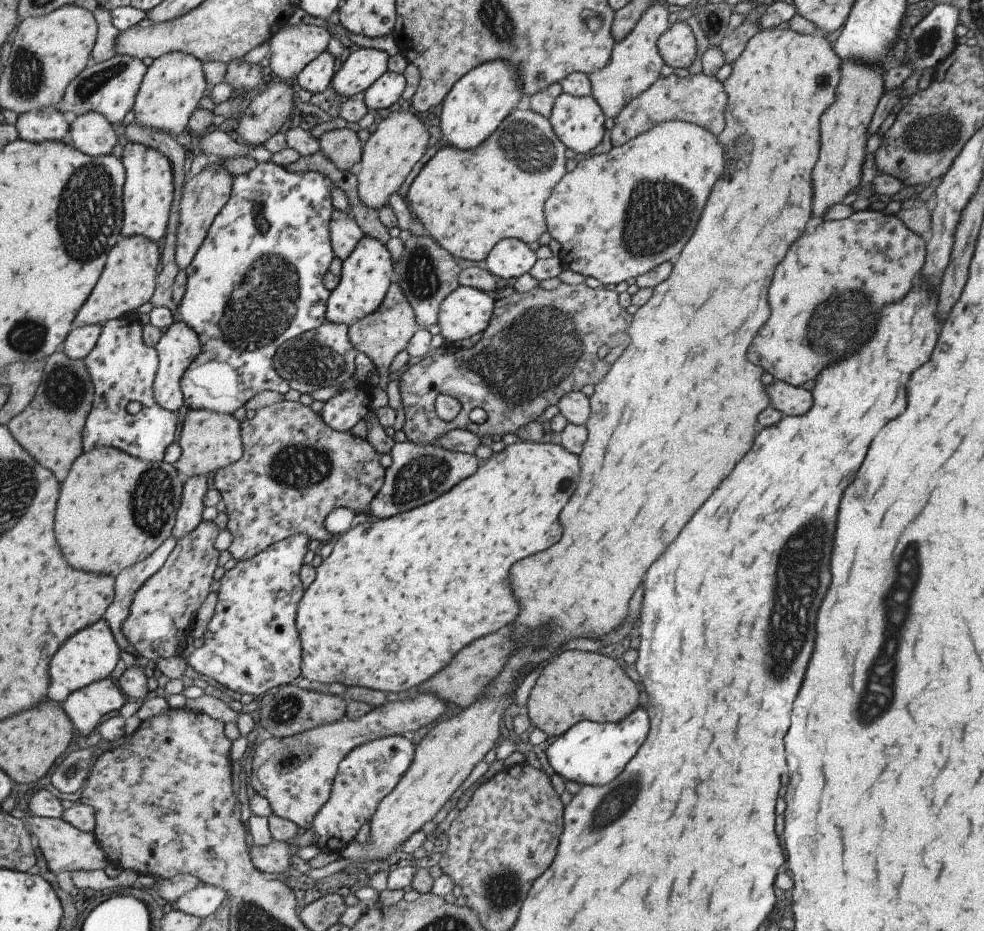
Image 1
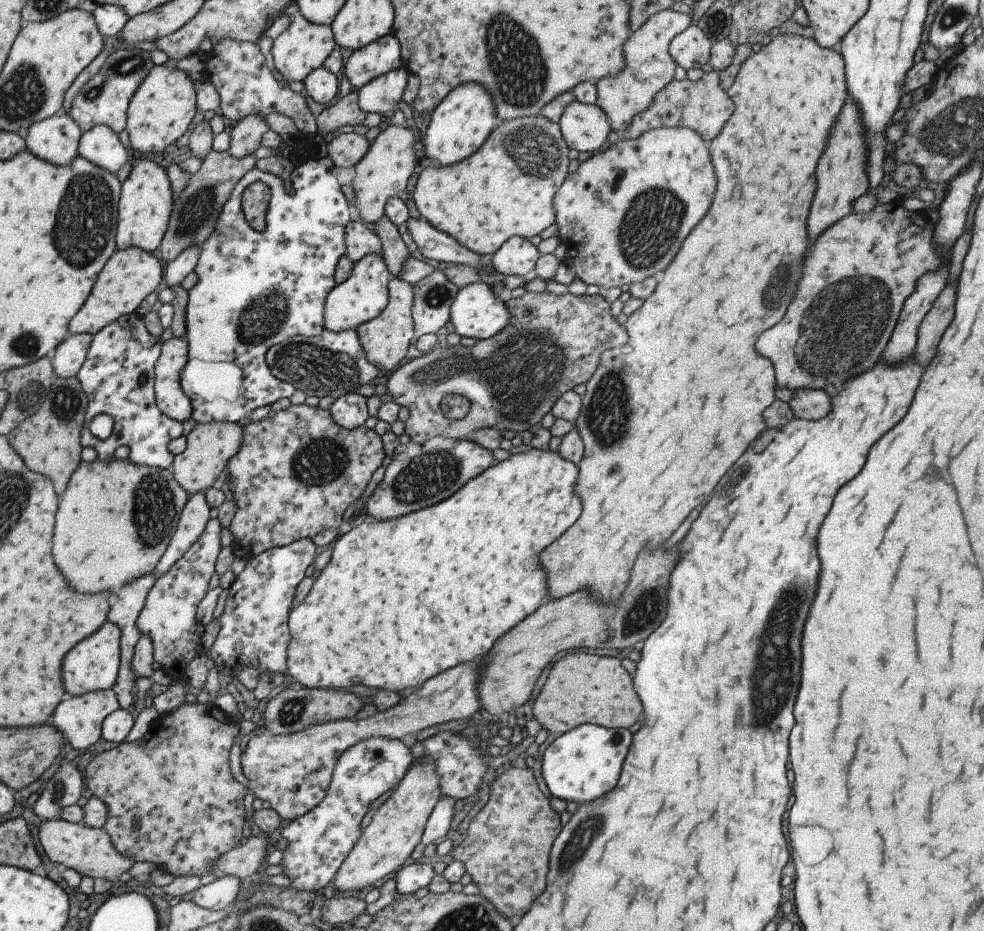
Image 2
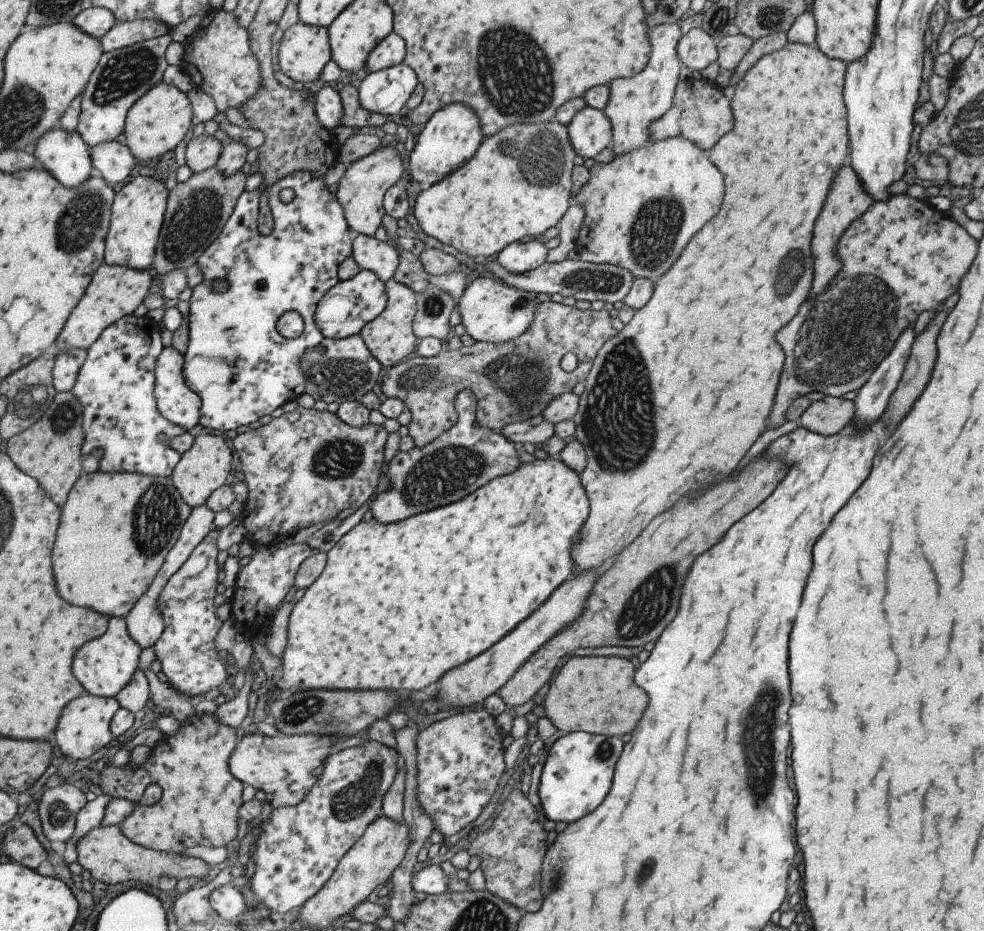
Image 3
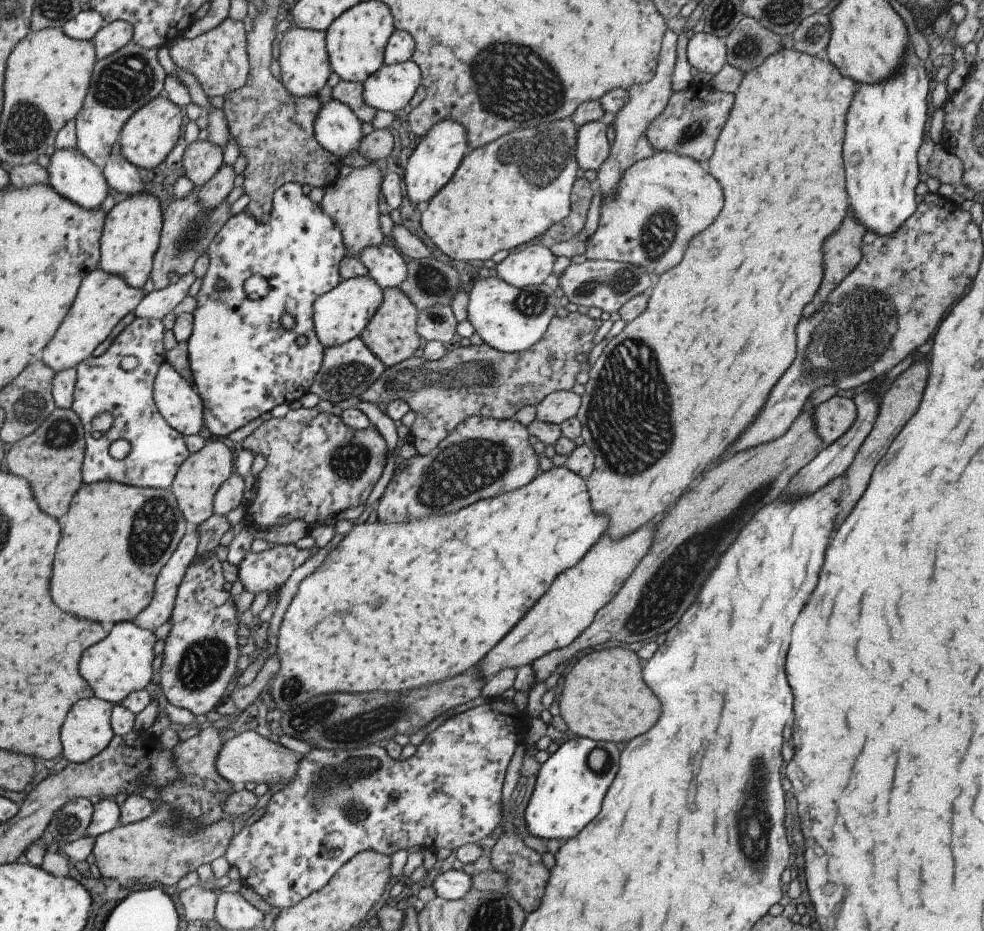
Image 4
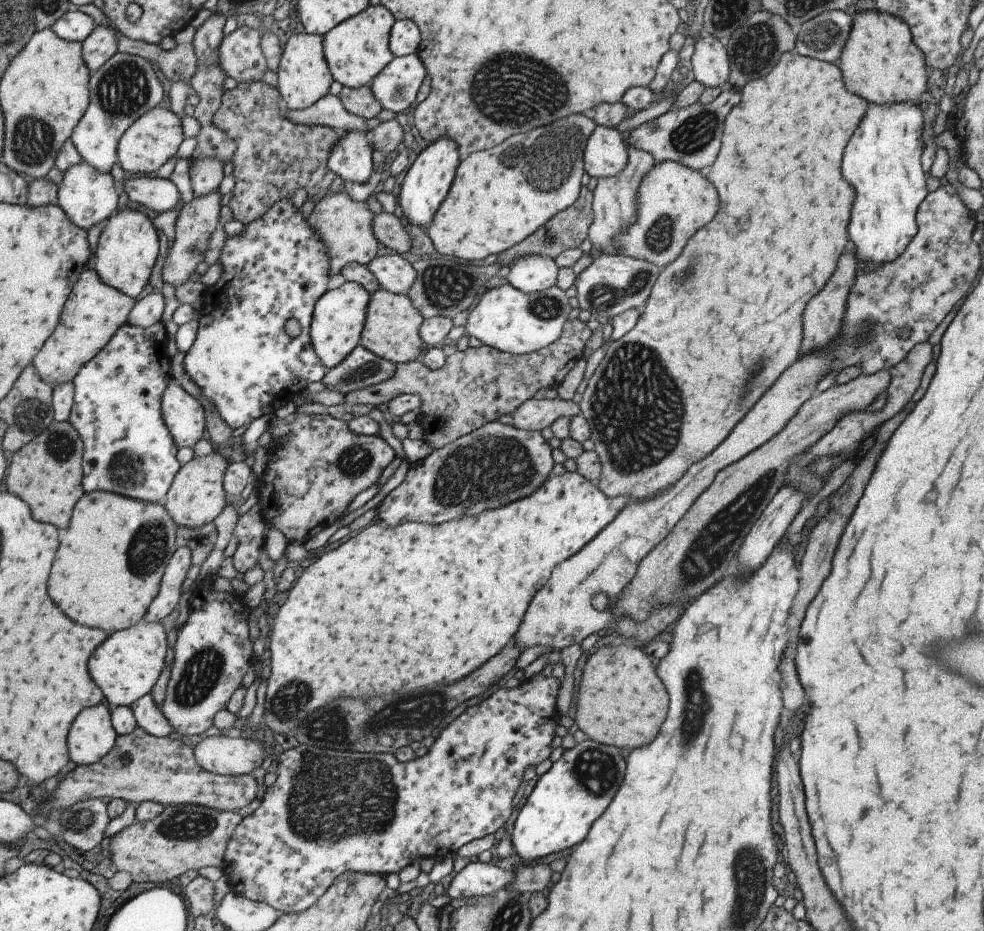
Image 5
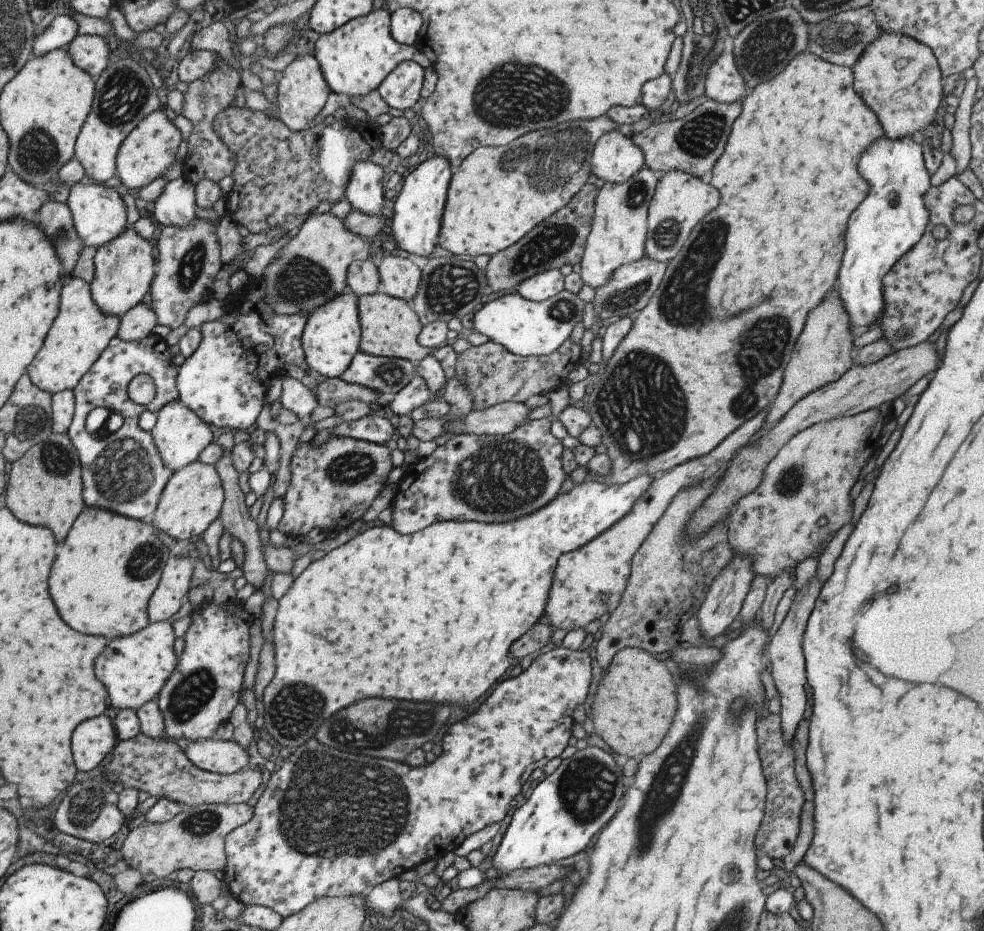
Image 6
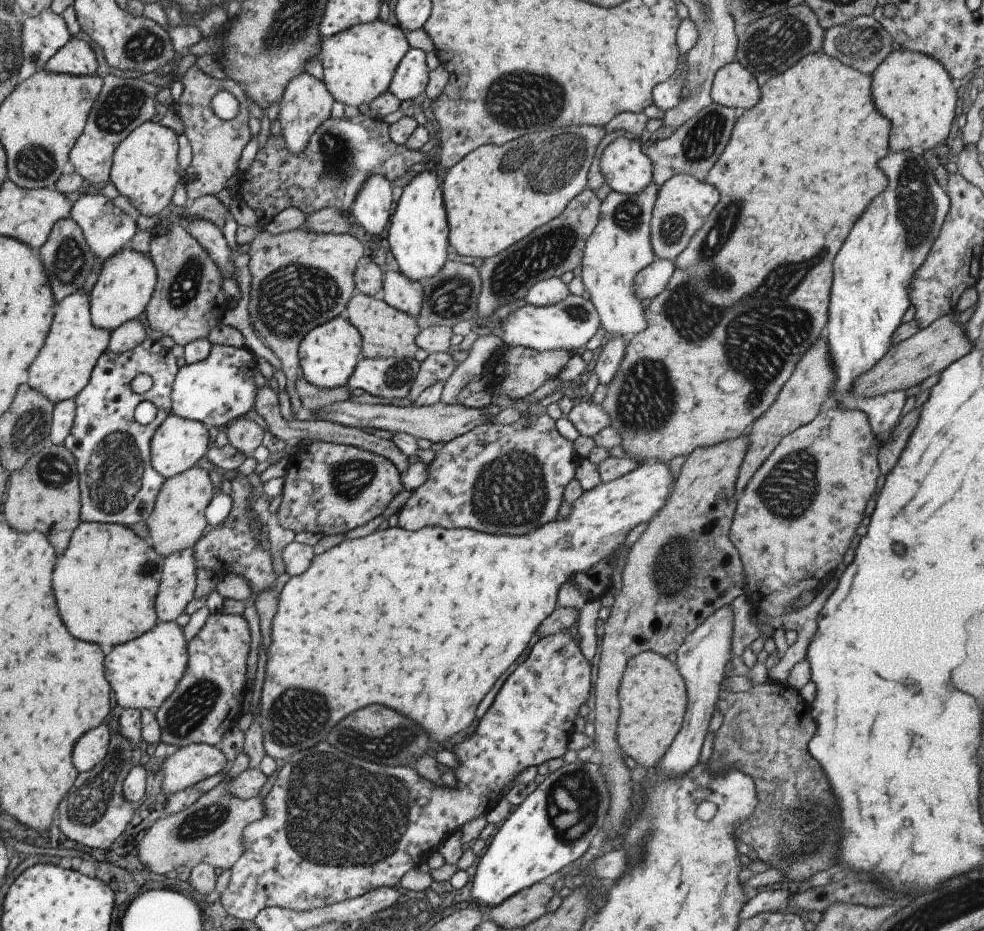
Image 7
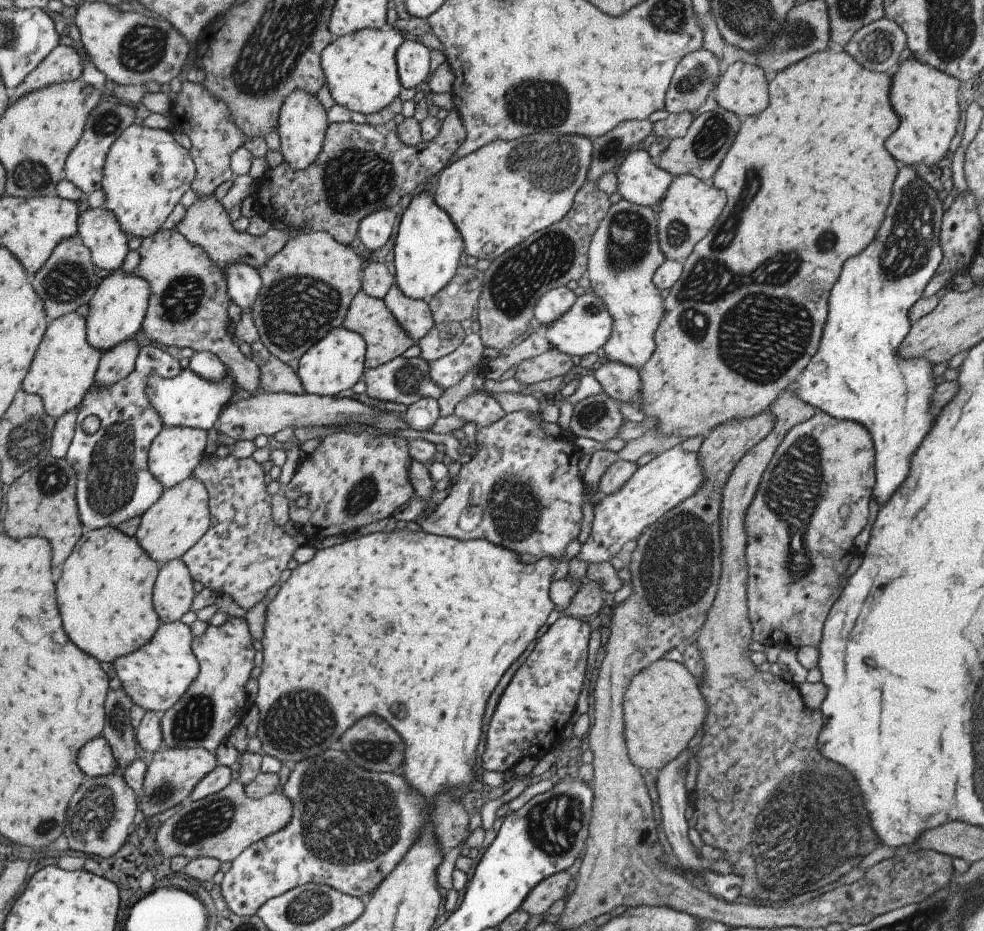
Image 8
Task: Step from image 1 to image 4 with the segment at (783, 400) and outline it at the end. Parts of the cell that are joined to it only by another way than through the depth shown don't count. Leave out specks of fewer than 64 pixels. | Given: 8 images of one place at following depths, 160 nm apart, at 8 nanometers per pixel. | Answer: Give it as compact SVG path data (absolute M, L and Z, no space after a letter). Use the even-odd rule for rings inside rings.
M835 394L809 411L815 432L823 446L837 440L851 425L856 417L856 408L849 397Z

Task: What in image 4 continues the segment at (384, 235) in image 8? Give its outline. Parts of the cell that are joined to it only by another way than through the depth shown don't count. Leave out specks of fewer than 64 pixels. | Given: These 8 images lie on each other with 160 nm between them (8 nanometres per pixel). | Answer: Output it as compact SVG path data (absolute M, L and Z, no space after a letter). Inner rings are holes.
M331 99L320 106L313 129L321 148L342 159L359 150L361 125L345 104Z

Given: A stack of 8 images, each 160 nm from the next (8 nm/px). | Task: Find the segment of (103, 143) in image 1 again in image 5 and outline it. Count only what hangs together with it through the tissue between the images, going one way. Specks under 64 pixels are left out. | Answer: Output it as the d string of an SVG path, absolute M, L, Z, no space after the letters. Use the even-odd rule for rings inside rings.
M124 172L123 184L119 192L124 191L129 202L145 206L154 212L163 212L173 207L183 206L179 191L167 178L154 175L129 175Z

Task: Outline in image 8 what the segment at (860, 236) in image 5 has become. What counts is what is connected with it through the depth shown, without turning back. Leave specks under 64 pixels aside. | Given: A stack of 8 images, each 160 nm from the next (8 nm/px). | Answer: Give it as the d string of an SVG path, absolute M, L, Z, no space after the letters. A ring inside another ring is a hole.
M897 162L897 174L893 181L893 188L891 188L891 200L889 200L889 206L885 210L885 218L879 226L879 230L875 232L873 240L863 248L863 252L847 258L843 262L843 268L837 277L837 282L833 284L831 292L829 292L829 300L827 300L827 314L822 328L822 333L818 342L817 350L811 357L811 360L807 363L807 366L802 370L802 373L790 384L789 388L794 392L795 396L798 396L802 401L812 404L814 408L819 411L826 412L829 416L836 419L845 419L855 421L862 424L869 432L871 432L871 438L873 438L873 446L875 446L875 488L873 488L873 496L879 504L883 504L891 492L905 480L907 476L907 464L909 464L909 456L911 452L919 446L919 442L923 440L923 436L927 434L927 428L931 426L933 422L933 416L929 412L929 396L931 396L931 390L933 390L933 377L931 376L931 368L926 360L923 359L909 359L905 360L898 354L898 348L903 340L903 337L909 332L910 322L908 321L908 312L911 305L917 302L920 298L921 292L929 279L935 275L935 271L939 266L941 260L941 251L938 243L938 236L940 231L940 222L942 219L941 200L938 194L925 182L917 173L915 166L904 165Z

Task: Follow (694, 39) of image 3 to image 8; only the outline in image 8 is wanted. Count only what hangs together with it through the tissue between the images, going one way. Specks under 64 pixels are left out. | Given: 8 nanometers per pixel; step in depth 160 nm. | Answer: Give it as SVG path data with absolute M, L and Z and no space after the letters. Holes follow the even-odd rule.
M734 62L718 76L712 93L714 105L734 112L740 119L759 114L767 106L768 82L765 81L764 75L764 72L754 64Z

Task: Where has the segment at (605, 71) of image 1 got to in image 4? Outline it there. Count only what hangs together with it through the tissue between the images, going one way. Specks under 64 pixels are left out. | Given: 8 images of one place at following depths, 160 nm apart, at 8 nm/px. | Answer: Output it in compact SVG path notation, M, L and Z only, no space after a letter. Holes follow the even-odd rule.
M666 30L661 40L660 52L657 60L657 66L655 68L655 74L653 78L643 84L633 84L631 88L627 88L627 104L623 104L613 116L613 132L615 133L615 140L610 147L610 153L605 162L599 166L597 176L595 177L599 184L600 202L603 202L617 186L619 178L623 176L623 172L627 168L631 167L631 164L639 162L639 160L645 160L649 156L653 156L654 149L645 140L645 130L647 130L647 124L663 112L663 108L667 106L671 94L671 74L673 74L673 68L676 62L676 46L677 38L675 32Z

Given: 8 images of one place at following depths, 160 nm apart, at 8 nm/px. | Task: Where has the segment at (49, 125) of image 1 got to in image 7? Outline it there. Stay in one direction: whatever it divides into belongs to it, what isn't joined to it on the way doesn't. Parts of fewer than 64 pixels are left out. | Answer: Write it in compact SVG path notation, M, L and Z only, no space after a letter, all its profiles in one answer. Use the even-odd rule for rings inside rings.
M107 193L94 196L78 194L73 197L69 217L79 226L91 253L102 262L111 258L115 252L121 252L121 248L125 248L125 245L130 243L137 230L131 218L112 204L111 197Z

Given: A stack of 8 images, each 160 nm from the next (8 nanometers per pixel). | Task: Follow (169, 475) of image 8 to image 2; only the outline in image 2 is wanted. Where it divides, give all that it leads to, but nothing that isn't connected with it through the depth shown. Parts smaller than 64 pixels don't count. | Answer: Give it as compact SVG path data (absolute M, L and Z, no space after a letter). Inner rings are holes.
M172 336L161 341L160 353L154 362L154 400L158 409L170 419L179 421L190 417L190 400L183 394L179 373L186 363L187 343Z

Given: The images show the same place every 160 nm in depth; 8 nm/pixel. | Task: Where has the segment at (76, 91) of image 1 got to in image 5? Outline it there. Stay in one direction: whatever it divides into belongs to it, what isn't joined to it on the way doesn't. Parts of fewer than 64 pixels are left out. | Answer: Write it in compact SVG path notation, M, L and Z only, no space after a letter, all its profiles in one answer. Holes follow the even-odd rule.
M116 52L112 54L99 68L89 72L89 104L75 124L71 131L70 139L72 140L75 150L79 153L82 160L89 166L96 168L98 171L109 173L111 165L116 162L116 146L119 137L131 126L137 118L156 104L161 102L163 98L163 88L159 85L158 73L155 67L147 60L138 55L130 55L129 53Z

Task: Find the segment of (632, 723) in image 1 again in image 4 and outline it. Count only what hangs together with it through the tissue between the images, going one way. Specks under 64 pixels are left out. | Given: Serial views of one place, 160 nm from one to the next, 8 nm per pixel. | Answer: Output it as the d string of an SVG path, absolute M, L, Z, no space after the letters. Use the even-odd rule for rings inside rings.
M589 738L560 741L559 748L541 764L533 793L523 813L529 837L545 839L546 842L550 839L567 840L575 836L587 822L591 822L597 816L601 798L605 796L617 772L617 758L619 750L611 742L593 742ZM606 754L607 764L598 772L606 760Z

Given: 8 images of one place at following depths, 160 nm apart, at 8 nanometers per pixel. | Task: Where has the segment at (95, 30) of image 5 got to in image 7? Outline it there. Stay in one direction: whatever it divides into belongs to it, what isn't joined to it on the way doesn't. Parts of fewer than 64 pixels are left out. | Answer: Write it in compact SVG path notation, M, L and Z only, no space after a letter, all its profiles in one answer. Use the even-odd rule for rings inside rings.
M70 39L55 52L43 70L53 74L69 74L69 76L95 75L96 59L91 46L83 40Z

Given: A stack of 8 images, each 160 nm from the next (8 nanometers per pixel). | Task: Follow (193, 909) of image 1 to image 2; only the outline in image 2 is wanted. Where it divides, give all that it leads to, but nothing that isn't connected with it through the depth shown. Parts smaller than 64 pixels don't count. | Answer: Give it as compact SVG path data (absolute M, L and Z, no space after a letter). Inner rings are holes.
M229 874L207 878L192 892L190 901L207 910L223 910L237 896L239 879Z

